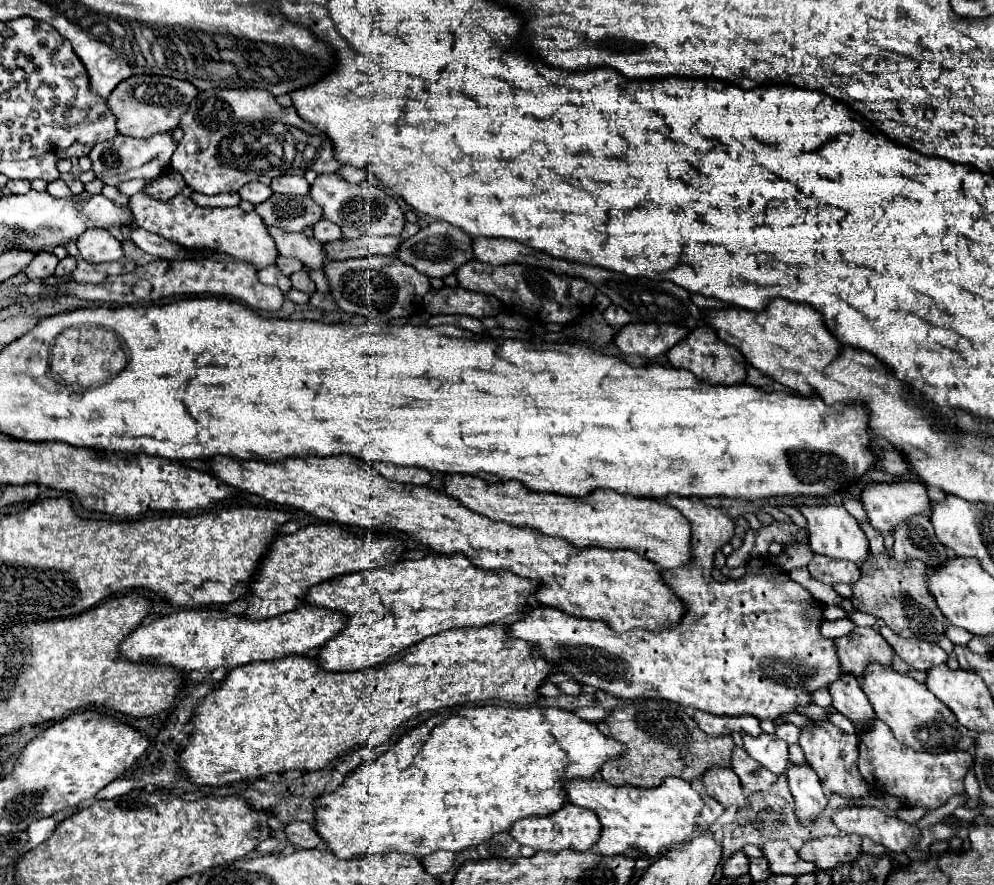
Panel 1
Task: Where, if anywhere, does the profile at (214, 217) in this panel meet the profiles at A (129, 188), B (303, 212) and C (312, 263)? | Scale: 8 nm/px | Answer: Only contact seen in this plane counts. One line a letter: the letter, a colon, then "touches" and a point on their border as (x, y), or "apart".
A: touches (135, 193)
B: touches (261, 219)
C: touches (274, 241)

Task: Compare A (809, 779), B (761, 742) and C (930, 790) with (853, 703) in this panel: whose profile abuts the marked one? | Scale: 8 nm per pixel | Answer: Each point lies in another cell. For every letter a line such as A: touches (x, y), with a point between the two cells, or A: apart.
A: apart
B: apart
C: touches (867, 725)

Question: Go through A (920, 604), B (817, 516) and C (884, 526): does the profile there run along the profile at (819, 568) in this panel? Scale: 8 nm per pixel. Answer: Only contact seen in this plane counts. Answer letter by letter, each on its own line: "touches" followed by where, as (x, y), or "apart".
A: touches (859, 575)
B: touches (837, 558)
C: apart

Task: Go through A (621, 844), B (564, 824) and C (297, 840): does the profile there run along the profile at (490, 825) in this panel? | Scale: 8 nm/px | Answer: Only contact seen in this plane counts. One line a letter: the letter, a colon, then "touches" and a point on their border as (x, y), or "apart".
A: touches (573, 779)
B: touches (536, 816)
C: touches (318, 835)

